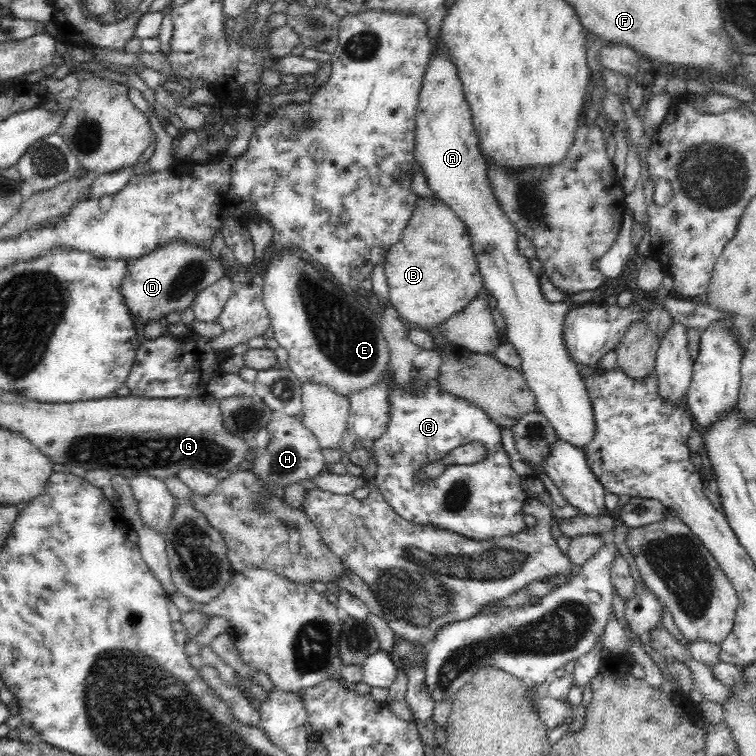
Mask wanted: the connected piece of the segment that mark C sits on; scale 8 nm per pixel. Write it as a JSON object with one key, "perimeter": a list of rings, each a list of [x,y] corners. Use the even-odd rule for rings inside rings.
{"perimeter":[[[430,381],[427,384],[427,391],[417,395],[412,395],[412,391],[404,389],[391,389],[391,393],[388,394],[386,418],[388,418],[386,432],[378,440],[372,441],[374,458],[378,463],[375,482],[384,501],[398,514],[398,517],[411,524],[440,528],[474,541],[514,536],[527,529],[525,514],[522,512],[523,504],[527,500],[521,488],[523,478],[514,472],[510,465],[511,460],[502,449],[500,428],[481,408],[466,402],[462,397],[446,392],[438,381]],[[474,442],[485,446],[487,455],[484,460],[469,465],[450,464],[436,479],[420,481],[417,472],[422,467],[434,461],[441,461],[459,446]]]}

